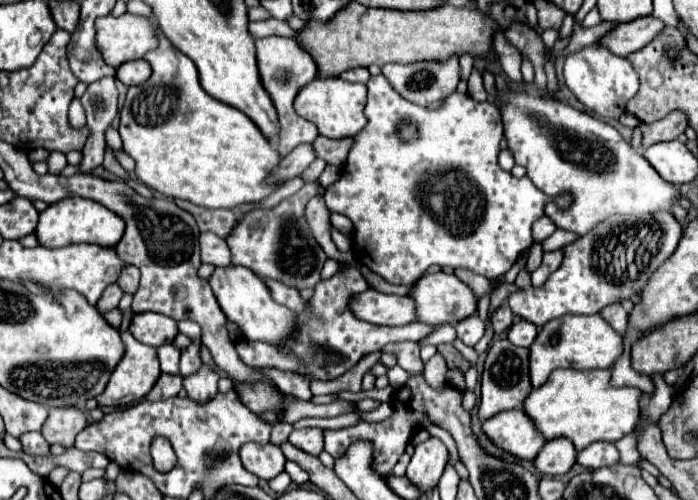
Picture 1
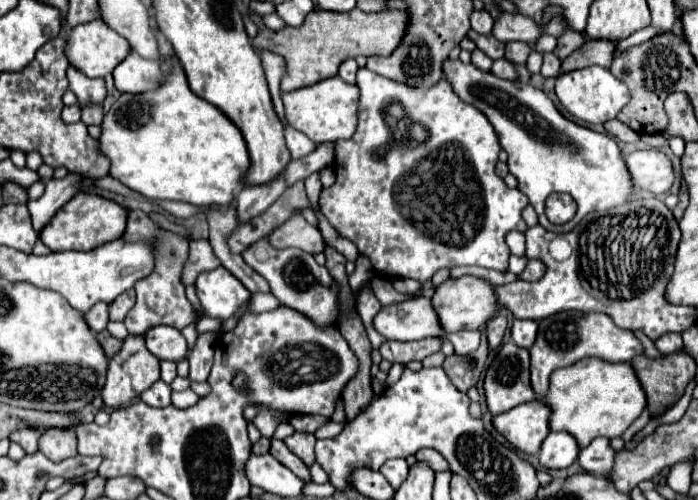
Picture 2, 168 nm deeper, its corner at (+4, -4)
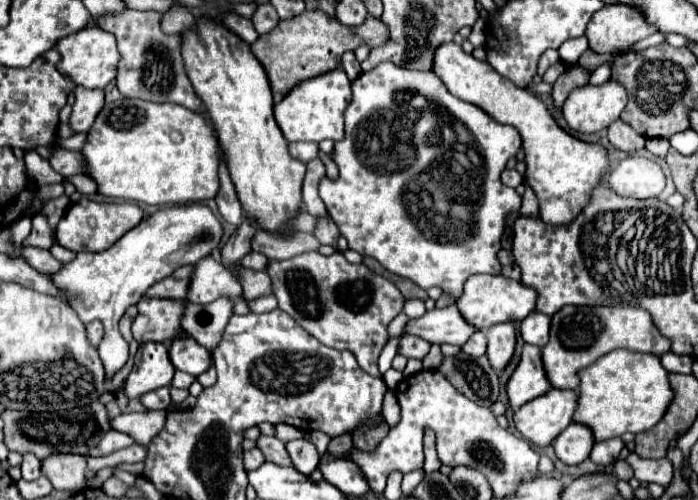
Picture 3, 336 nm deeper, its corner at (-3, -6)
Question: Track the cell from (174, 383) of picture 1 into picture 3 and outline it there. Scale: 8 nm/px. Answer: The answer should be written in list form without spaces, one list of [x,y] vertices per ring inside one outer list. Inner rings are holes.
[[[158,388],[158,390],[152,390],[148,394],[144,394],[140,398],[142,406],[146,410],[166,410],[168,404],[170,404],[170,388]]]

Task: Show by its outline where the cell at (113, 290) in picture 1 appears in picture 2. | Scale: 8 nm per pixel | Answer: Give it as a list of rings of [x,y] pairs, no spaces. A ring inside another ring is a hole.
[[[97,302],[87,314],[85,314],[85,320],[89,324],[89,328],[93,332],[101,332],[105,330],[107,322],[109,322],[109,306],[105,302]]]

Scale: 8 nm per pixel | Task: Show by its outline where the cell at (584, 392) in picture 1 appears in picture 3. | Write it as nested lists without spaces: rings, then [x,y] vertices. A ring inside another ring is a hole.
[[[618,348],[608,352],[594,366],[580,372],[578,408],[574,412],[574,422],[592,428],[596,440],[616,438],[626,432],[640,434],[650,430],[660,422],[670,402],[674,400],[674,390],[668,382],[668,370],[660,364],[656,354],[630,352]]]

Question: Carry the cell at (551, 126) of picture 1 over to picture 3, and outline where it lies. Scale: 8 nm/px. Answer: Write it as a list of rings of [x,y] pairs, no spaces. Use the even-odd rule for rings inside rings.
[[[446,42],[434,50],[432,72],[444,82],[444,86],[460,100],[480,106],[502,124],[512,124],[522,136],[522,148],[526,152],[526,174],[532,190],[536,190],[540,202],[540,216],[550,224],[566,224],[574,220],[594,186],[606,176],[608,154],[598,144],[586,144],[566,134],[550,116],[542,100],[524,88],[518,88],[508,78],[500,76],[488,62],[476,60],[466,54],[458,44]]]

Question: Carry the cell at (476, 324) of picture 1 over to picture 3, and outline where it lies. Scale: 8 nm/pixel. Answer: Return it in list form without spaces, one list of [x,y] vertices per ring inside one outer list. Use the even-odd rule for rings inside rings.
[[[474,332],[474,336],[470,336],[470,340],[462,346],[462,352],[466,352],[468,356],[482,356],[486,352],[484,332]]]

